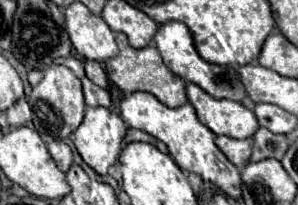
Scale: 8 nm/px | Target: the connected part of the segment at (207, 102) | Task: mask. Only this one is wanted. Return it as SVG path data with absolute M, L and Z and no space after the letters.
M194 83L186 85L186 97L194 105L200 123L212 129L216 135L226 135L232 139L248 139L258 129L258 119L254 111L244 107L242 103L228 99L214 99Z

